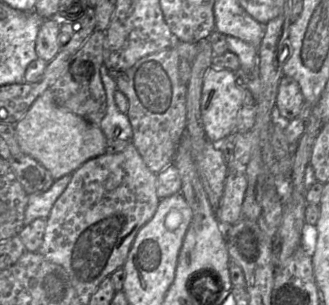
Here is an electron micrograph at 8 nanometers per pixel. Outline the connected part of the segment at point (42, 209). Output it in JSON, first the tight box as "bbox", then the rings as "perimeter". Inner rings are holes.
{"bbox":[24,174,71,225],"perimeter":[[[67,174],[59,179],[56,179],[51,187],[46,191],[29,194],[24,214],[25,225],[31,223],[37,218],[46,219],[49,216],[55,201],[66,189],[71,177],[71,174]]]}

